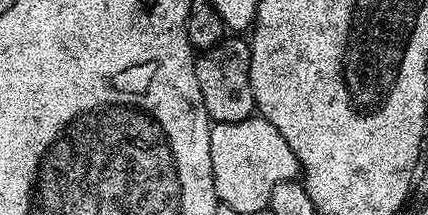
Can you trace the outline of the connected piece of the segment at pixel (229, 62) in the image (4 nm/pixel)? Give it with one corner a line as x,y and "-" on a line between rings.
225,37
213,45
213,49
202,52
196,58
197,89
201,89
201,101
205,101
205,109
212,124
245,121
256,114
255,98
249,81
250,60
251,44
243,37

